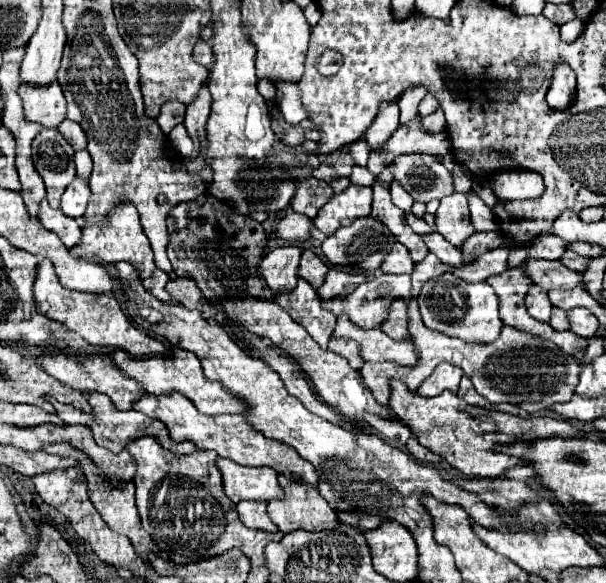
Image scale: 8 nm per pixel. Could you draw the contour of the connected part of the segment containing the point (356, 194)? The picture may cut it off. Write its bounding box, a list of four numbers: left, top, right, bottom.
[312,184,370,236]

